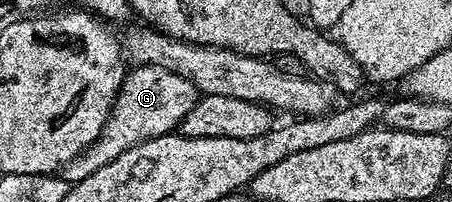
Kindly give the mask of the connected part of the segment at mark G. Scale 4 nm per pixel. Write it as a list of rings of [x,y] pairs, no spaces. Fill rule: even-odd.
[[[149,65],[129,68],[122,79],[118,95],[112,104],[112,114],[108,116],[103,131],[98,135],[98,139],[94,139],[91,147],[64,165],[64,180],[75,183],[86,179],[106,163],[117,159],[118,155],[122,155],[128,148],[173,132],[180,126],[182,119],[186,119],[186,111],[194,107],[197,99],[198,90],[172,71],[162,71],[162,67]]]

